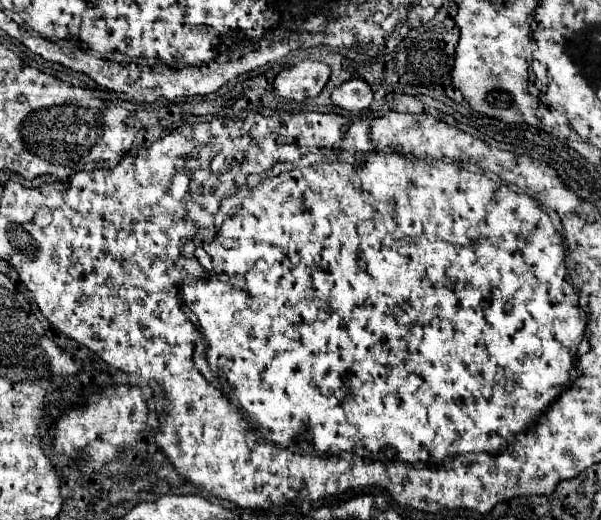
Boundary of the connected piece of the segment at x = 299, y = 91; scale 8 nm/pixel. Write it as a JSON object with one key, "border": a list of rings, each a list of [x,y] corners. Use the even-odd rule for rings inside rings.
{"border":[[[302,61],[296,63],[274,79],[274,91],[280,97],[292,101],[304,101],[316,97],[330,79],[330,67],[322,61]]]}

